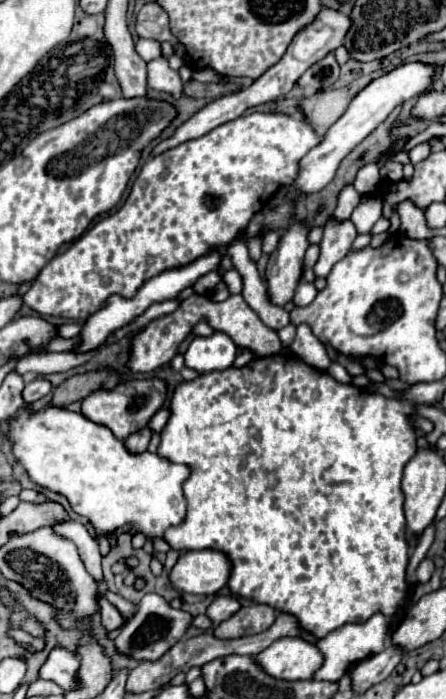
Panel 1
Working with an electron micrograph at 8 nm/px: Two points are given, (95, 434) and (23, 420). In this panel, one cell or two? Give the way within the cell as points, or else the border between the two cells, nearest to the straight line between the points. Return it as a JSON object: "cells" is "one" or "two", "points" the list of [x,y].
{"cells":"one","points":[[59,438]]}

